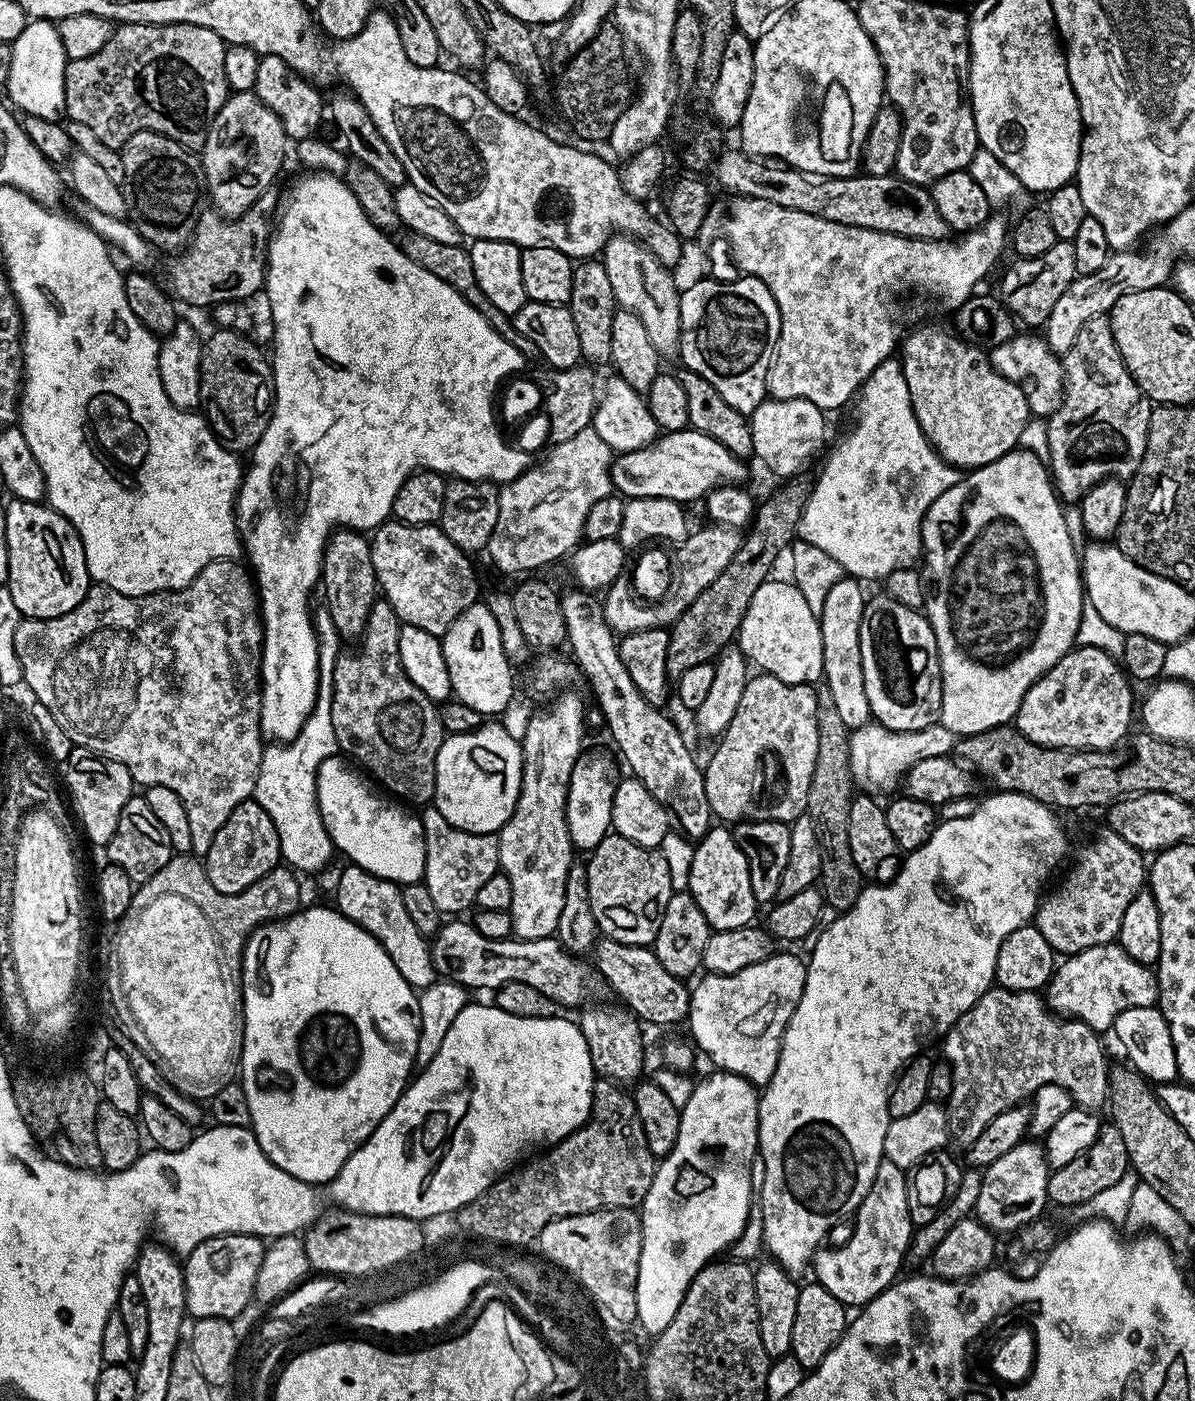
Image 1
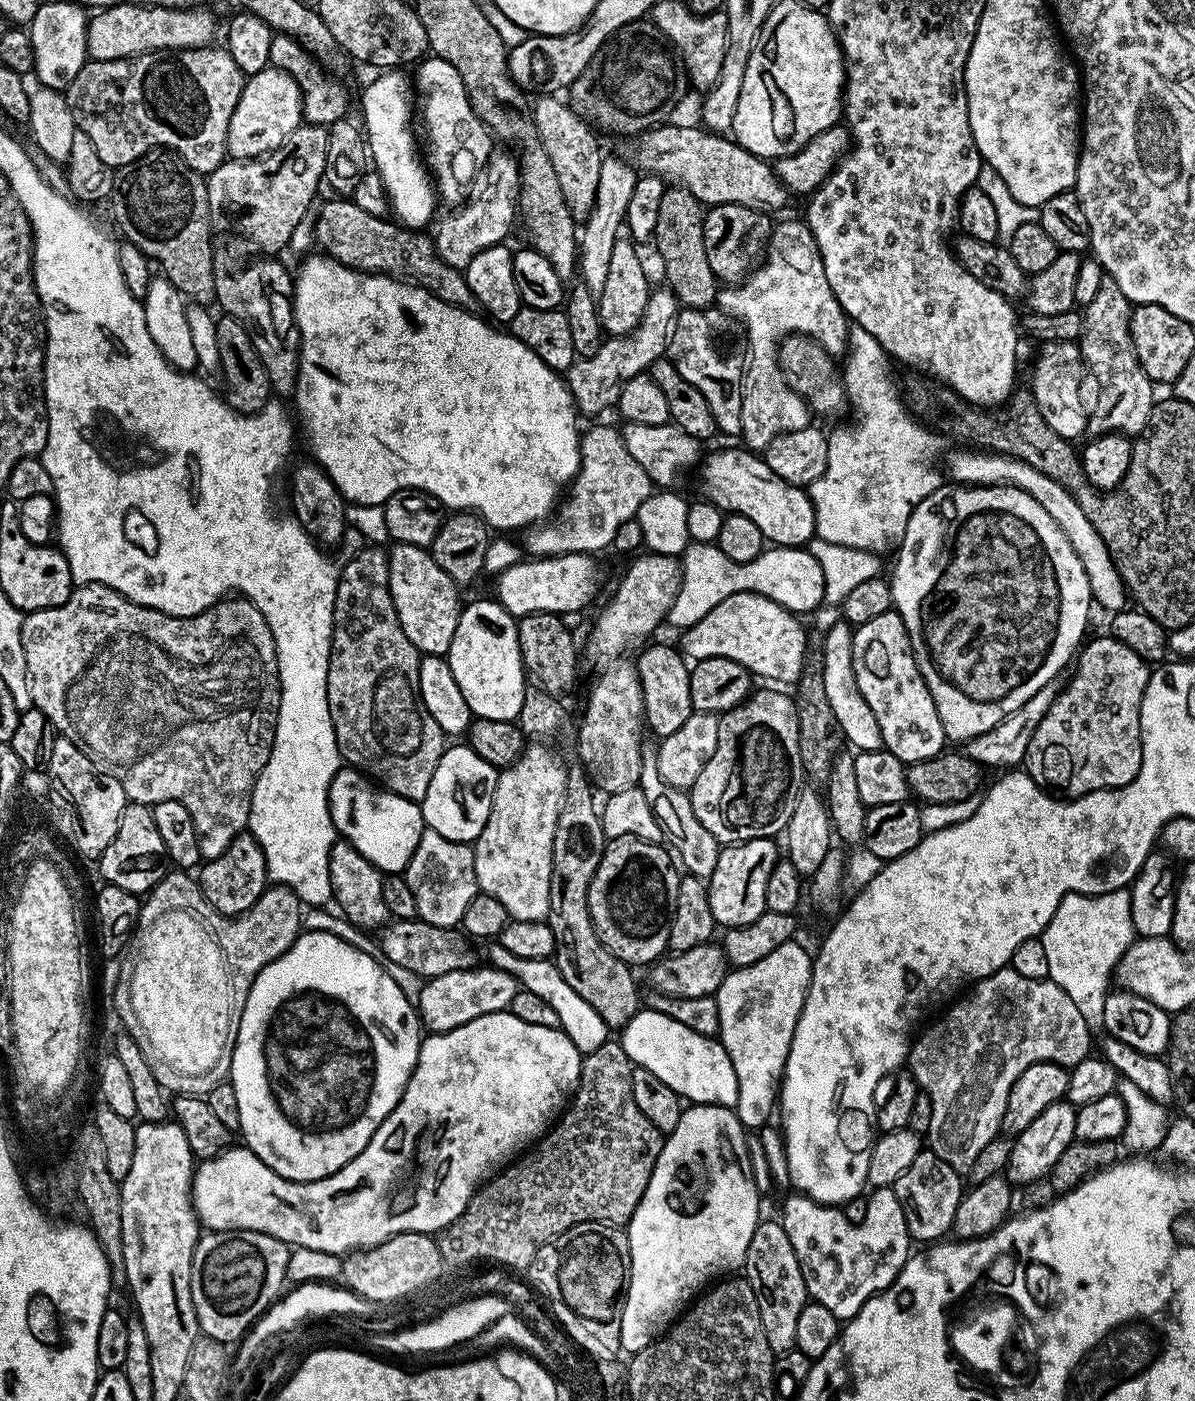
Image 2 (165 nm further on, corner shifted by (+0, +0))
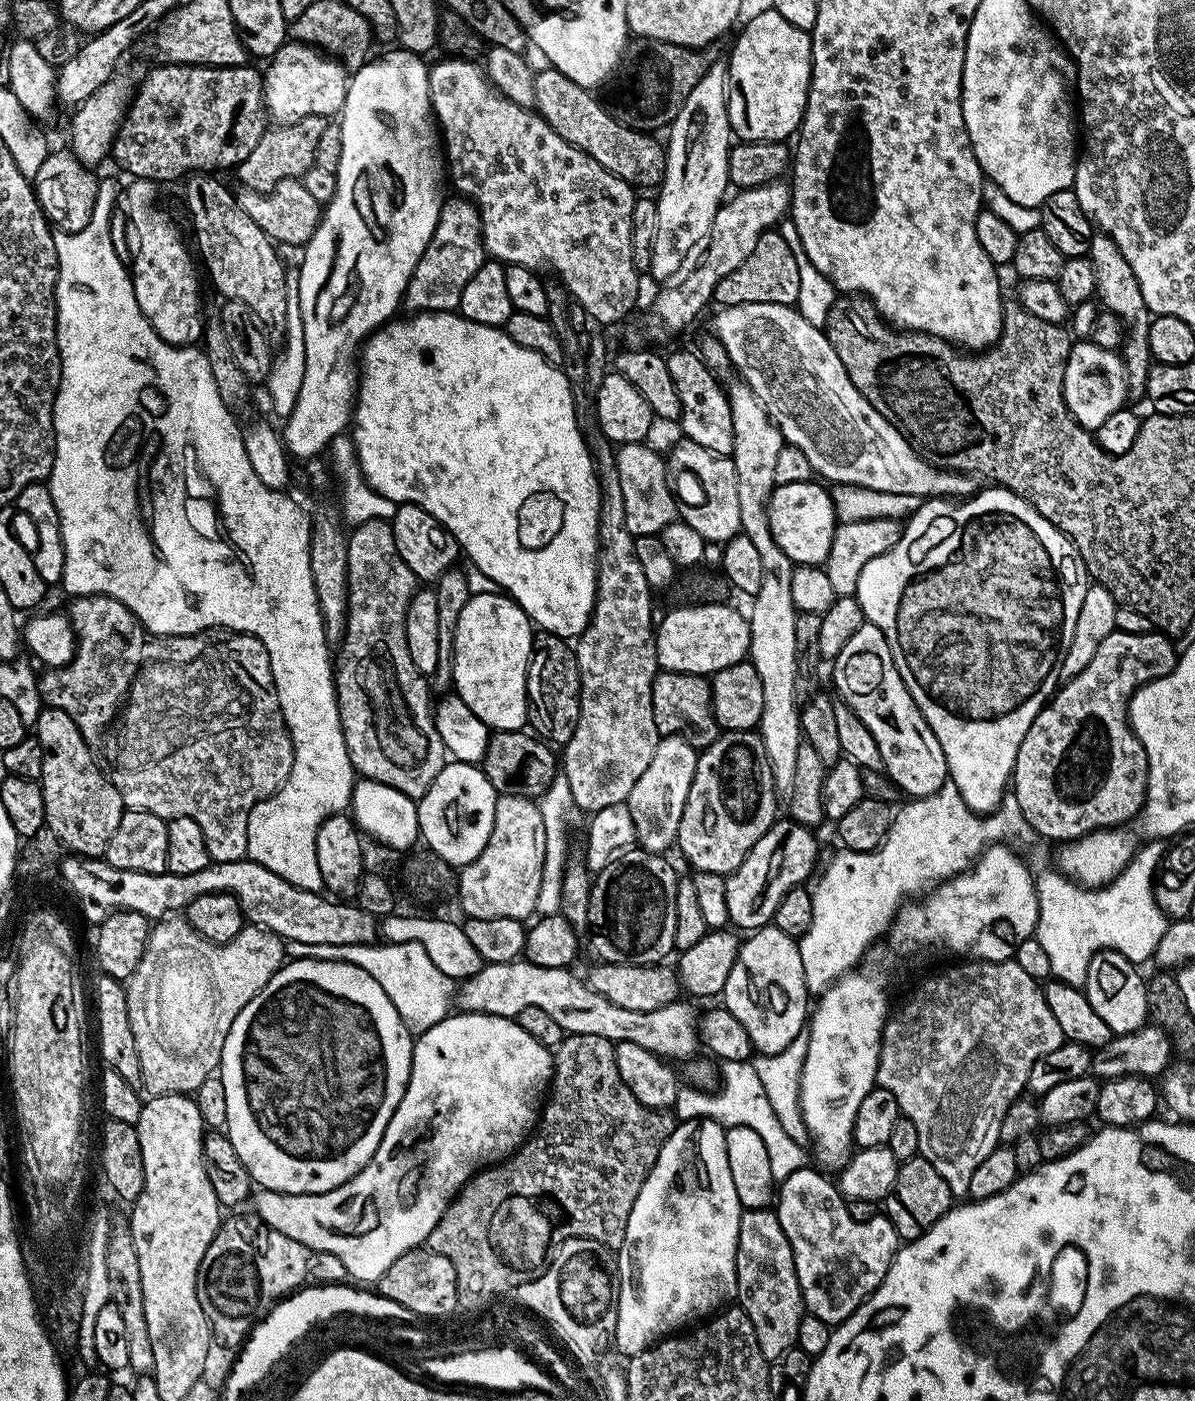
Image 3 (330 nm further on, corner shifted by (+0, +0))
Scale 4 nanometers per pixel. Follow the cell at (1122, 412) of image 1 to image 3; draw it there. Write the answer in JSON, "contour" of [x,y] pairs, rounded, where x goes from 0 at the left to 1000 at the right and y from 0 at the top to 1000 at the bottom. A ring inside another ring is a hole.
{"contour":[[[915,168],[910,183],[915,190],[916,213],[926,222],[936,224],[936,227],[941,231],[939,256],[941,263],[944,264],[944,279],[948,283],[956,283],[959,281],[961,268],[966,259],[961,243],[962,223],[959,218],[959,213],[956,213],[956,206],[952,204],[952,198],[949,198],[949,193],[946,193],[946,187],[942,187],[942,184],[939,184],[939,178],[936,178],[936,176],[928,168]]]}

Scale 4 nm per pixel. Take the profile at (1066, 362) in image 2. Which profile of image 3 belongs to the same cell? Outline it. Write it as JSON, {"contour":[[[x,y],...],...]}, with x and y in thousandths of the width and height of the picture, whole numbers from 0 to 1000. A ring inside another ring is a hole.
{"contour":[[[904,241],[900,243],[892,256],[892,267],[890,268],[891,288],[897,298],[906,305],[916,307],[932,296],[932,293],[941,291],[945,285],[944,264],[936,251],[922,250],[922,247],[915,247],[913,241]]]}

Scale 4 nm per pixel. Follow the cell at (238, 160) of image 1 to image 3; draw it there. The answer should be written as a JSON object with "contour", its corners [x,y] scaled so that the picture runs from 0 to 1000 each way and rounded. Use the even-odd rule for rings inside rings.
{"contour":[[[238,30],[223,44],[224,49],[220,49],[221,79],[228,89],[245,89],[249,84],[257,83],[280,84],[288,79],[292,49],[260,31]]]}

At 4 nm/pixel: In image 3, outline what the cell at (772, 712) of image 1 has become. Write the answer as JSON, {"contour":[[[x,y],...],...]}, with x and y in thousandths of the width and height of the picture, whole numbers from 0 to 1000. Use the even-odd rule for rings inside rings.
{"contour":[[[627,521],[624,522],[608,522],[603,522],[603,525],[593,534],[588,535],[582,541],[582,552],[579,556],[577,561],[577,567],[574,570],[574,575],[571,578],[571,587],[567,590],[567,595],[566,596],[565,605],[569,605],[569,608],[580,617],[582,622],[597,622],[602,625],[608,627],[612,622],[618,621],[618,618],[621,618],[621,615],[624,612],[624,610],[628,610],[628,607],[631,604],[631,601],[634,601],[634,598],[638,598],[638,595],[641,595],[646,592],[647,588],[651,585],[649,580],[649,571],[646,569],[648,566],[648,560],[646,558],[646,547],[641,541],[641,532],[635,522]]]}

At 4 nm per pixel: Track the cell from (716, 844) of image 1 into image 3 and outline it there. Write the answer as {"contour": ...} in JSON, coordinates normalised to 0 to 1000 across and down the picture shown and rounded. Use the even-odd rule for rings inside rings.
{"contour":[[[653,584],[644,594],[631,601],[621,618],[618,618],[618,621],[608,627],[608,650],[610,657],[613,660],[617,660],[617,663],[632,664],[645,660],[646,654],[651,650],[651,644],[658,641],[662,634],[670,633],[679,622],[684,622],[683,595],[680,592],[666,585]]]}

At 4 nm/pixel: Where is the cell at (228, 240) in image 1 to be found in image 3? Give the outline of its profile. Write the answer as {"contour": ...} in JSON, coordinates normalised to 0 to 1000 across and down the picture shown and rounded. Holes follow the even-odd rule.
{"contour":[[[257,83],[249,84],[249,87],[245,89],[225,91],[219,96],[219,99],[216,99],[216,104],[213,104],[213,107],[209,107],[209,111],[197,118],[196,125],[202,128],[200,131],[203,133],[218,138],[233,133],[233,130],[237,128],[254,127],[263,118],[264,108],[269,100],[269,93],[274,88],[270,83]]]}

